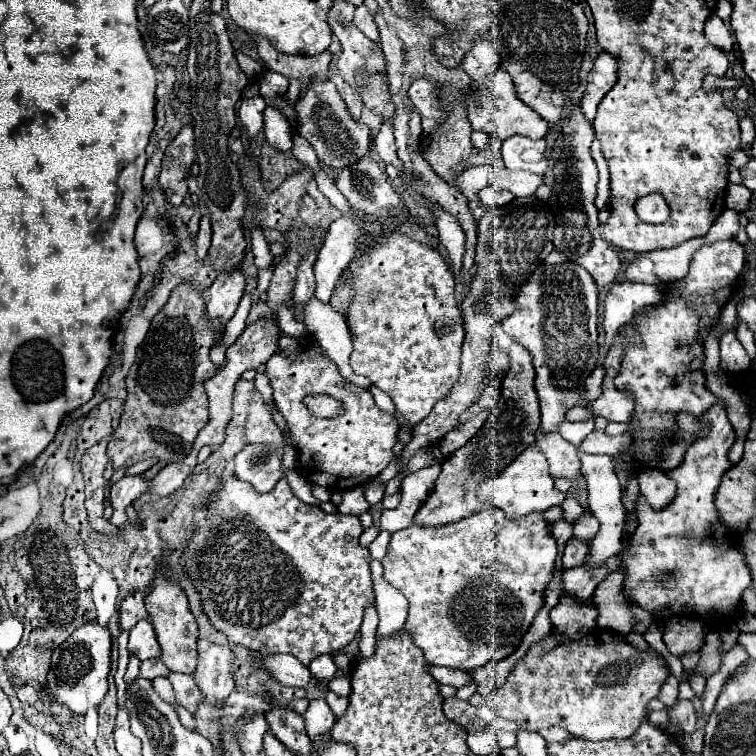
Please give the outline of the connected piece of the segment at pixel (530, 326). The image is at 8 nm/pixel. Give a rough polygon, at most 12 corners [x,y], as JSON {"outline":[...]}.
{"outline":[[562,252],[522,282],[502,330],[536,368],[556,432],[598,360],[598,286]]}

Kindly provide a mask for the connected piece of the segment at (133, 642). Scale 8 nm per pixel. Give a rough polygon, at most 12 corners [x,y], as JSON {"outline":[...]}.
{"outline":[[150,620],[130,630],[128,648],[140,660],[158,658],[160,644]]}

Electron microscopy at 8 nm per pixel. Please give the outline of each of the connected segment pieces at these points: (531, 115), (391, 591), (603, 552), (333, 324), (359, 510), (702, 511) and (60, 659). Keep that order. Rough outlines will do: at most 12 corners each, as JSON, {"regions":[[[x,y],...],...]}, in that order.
{"regions":[[[502,68],[472,82],[474,130],[540,140],[546,120],[526,108]],[[370,560],[380,616],[378,636],[402,630],[408,600],[382,578],[382,564]],[[578,452],[588,508],[600,522],[590,566],[622,550],[620,480],[610,456]],[[312,298],[303,323],[344,378],[371,383],[350,368],[352,338],[344,318]],[[362,486],[346,490],[338,510],[342,514],[368,512]],[[722,406],[668,472],[678,496],[640,496],[626,596],[650,612],[728,612],[750,586],[712,530],[736,440]],[[84,624],[52,654],[48,692],[76,714],[108,692],[112,636]]]}

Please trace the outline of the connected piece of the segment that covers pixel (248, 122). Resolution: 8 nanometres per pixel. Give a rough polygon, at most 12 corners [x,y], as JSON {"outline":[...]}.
{"outline":[[262,96],[242,100],[238,116],[248,138],[264,126]]}

